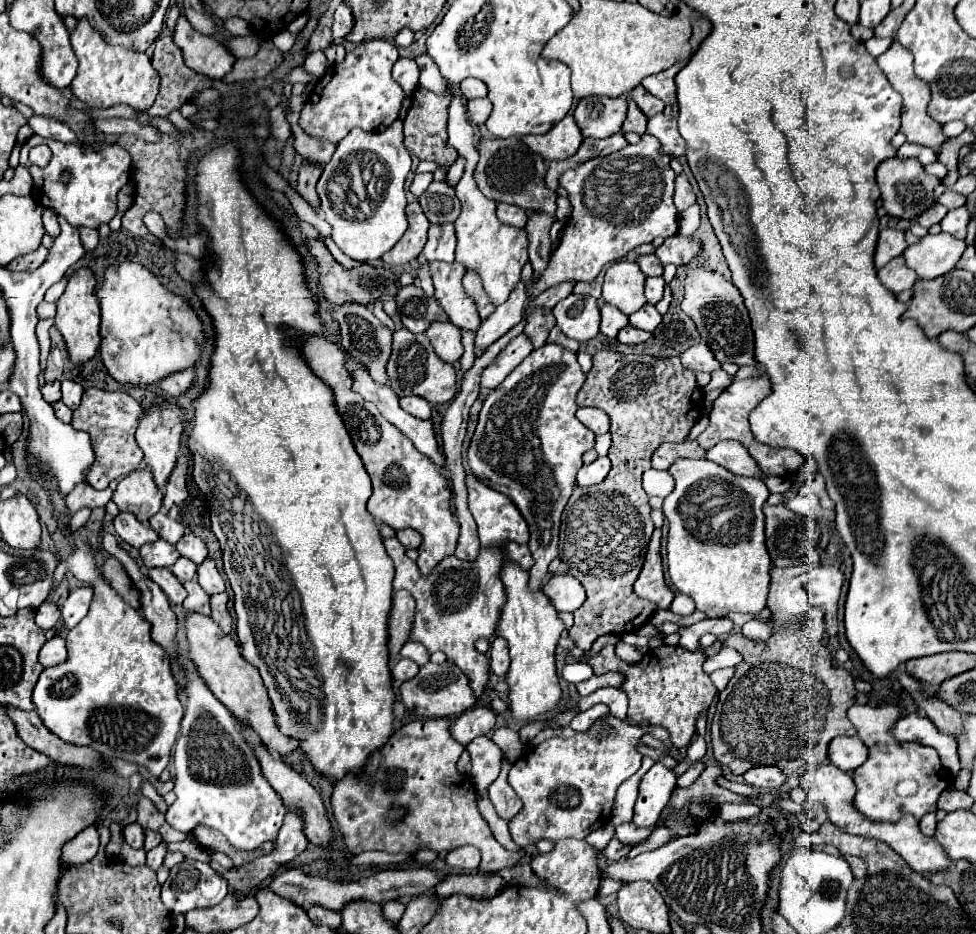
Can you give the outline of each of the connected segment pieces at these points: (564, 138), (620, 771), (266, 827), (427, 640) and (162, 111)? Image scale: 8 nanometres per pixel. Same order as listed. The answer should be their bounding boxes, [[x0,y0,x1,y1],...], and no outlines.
[[521,113,583,161],[509,715,672,847],[167,627,287,851],[385,537,535,699],[149,35,211,117]]

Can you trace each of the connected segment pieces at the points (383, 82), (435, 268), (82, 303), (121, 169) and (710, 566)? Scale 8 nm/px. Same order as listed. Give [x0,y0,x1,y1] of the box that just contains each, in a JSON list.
[[299,39,403,143],[431,261,481,333],[55,267,101,365],[21,135,131,229],[663,459,771,617]]

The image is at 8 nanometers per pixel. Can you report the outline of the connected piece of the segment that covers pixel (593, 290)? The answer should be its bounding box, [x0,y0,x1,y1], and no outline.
[573,263,611,299]

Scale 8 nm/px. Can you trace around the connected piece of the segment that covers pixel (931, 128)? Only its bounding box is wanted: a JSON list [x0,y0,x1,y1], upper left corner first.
[877,41,949,153]

